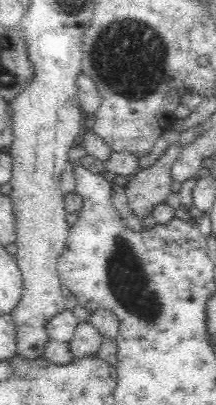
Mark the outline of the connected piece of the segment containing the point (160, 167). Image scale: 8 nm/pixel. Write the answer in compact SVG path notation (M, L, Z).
M178 143L170 146L154 165L140 170L126 184L125 195L129 211L139 221L147 219L157 205L166 203L172 185L171 167L177 160L180 151Z

